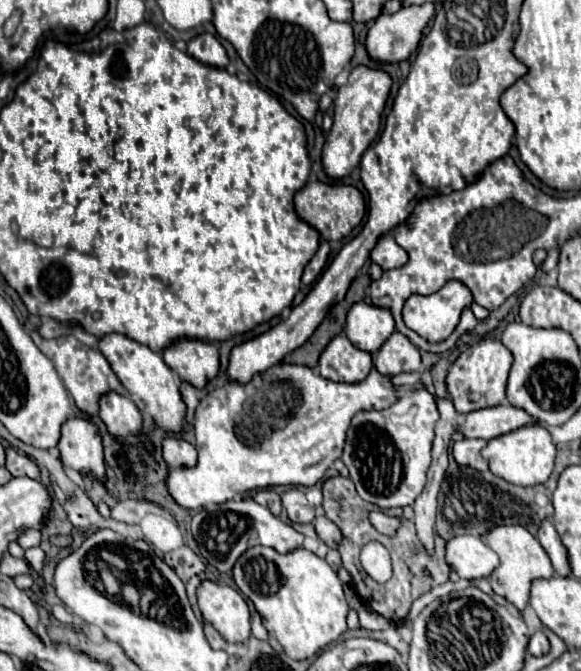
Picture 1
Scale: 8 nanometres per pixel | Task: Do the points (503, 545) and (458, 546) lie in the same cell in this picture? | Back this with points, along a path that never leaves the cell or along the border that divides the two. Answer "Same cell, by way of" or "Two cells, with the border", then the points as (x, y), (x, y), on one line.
Two cells, with the border (484, 539), (485, 542), (490, 546), (490, 549), (492, 549), (492, 551), (495, 551), (499, 557), (499, 567), (491, 574), (489, 580)

